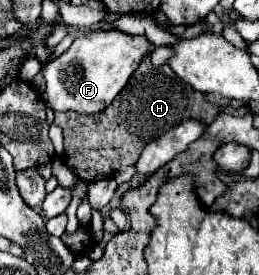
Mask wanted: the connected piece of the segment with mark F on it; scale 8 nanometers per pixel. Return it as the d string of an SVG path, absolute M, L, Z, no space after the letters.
M93 30L77 36L71 48L45 66L47 104L53 110L75 110L81 114L95 114L109 106L125 88L131 74L155 50L145 36L125 34L121 30Z

